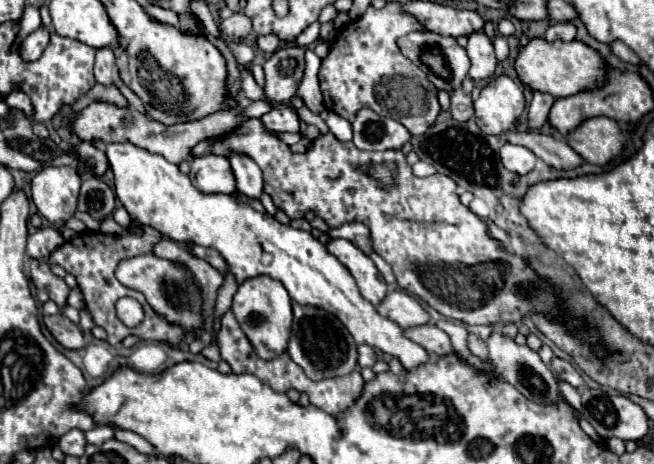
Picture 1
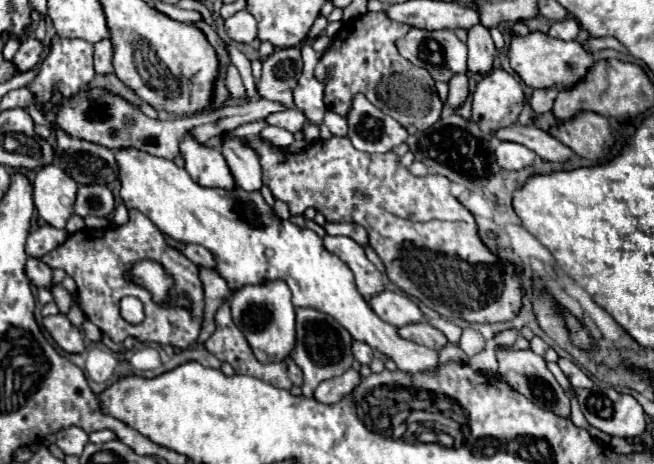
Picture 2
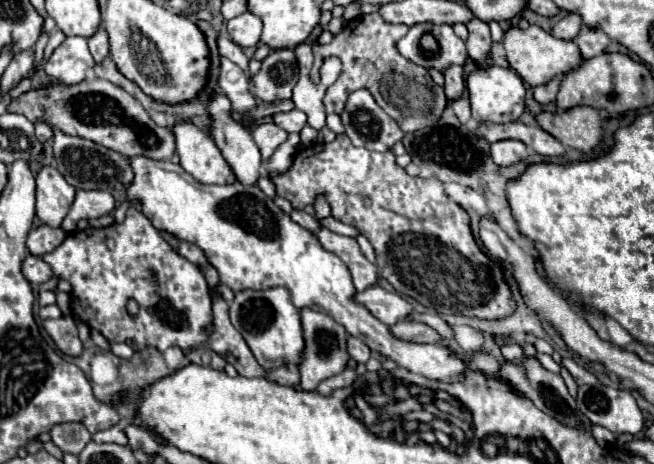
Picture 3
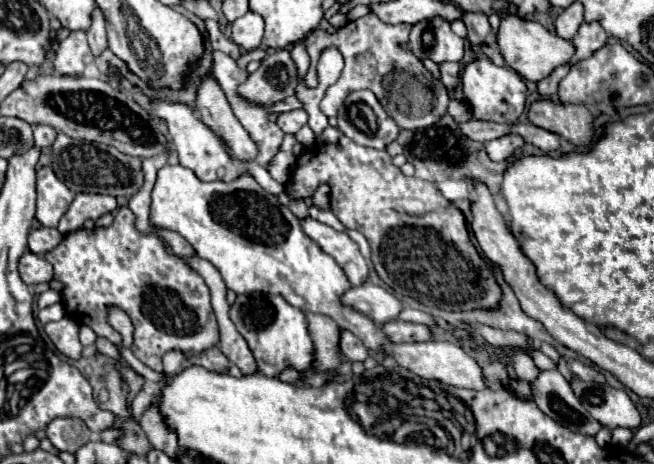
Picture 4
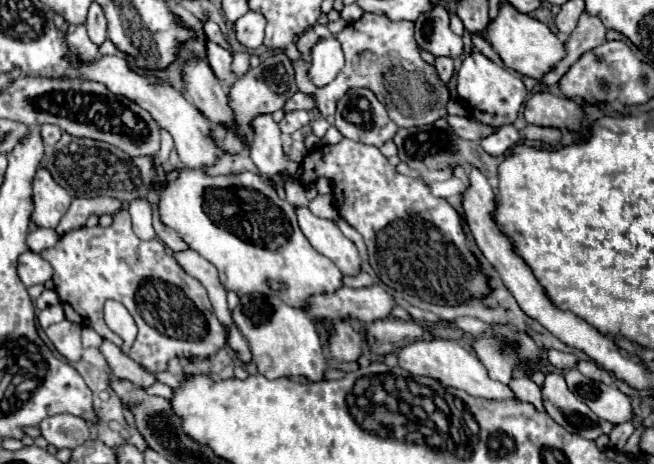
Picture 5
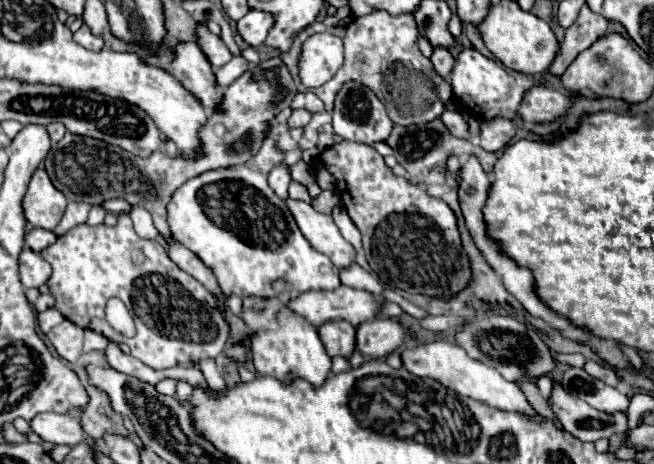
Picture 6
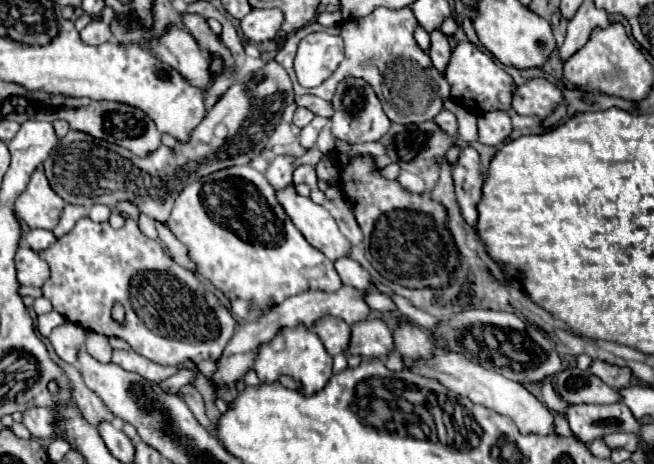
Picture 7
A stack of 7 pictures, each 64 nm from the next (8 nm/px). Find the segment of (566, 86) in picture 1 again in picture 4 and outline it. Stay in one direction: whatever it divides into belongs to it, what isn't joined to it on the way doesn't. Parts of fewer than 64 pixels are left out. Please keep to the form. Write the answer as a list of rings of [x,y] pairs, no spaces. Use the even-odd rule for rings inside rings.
[[[514,14],[502,16],[500,30],[498,30],[498,46],[502,50],[506,64],[512,70],[516,70],[524,80],[530,80],[530,82],[540,82],[542,78],[550,76],[554,72],[554,68],[568,64],[576,50],[576,48],[572,48],[572,42],[568,42],[556,34],[550,34],[542,24],[522,20]]]

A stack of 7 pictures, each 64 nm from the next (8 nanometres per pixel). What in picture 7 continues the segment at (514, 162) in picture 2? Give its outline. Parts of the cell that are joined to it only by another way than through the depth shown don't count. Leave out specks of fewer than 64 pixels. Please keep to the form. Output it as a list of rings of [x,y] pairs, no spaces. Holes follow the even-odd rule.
[[[488,112],[478,118],[480,142],[486,146],[500,146],[512,132],[510,116],[506,112]]]

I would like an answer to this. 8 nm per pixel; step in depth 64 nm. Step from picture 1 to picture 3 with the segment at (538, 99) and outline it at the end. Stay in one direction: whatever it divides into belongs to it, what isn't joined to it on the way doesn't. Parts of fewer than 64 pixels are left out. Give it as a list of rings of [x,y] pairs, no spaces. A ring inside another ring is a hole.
[[[556,76],[552,82],[536,86],[534,88],[534,100],[538,104],[550,104],[550,102],[554,102],[554,98],[558,94],[558,88],[560,88],[560,82],[562,82],[562,76]]]

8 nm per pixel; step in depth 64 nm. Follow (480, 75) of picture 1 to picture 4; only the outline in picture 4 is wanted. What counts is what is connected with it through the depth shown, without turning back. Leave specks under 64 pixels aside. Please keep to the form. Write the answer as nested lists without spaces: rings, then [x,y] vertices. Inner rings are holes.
[[[464,14],[464,24],[468,28],[468,42],[472,46],[472,52],[478,54],[480,52],[480,46],[486,44],[488,36],[490,36],[490,24],[488,24],[488,18],[484,14]]]

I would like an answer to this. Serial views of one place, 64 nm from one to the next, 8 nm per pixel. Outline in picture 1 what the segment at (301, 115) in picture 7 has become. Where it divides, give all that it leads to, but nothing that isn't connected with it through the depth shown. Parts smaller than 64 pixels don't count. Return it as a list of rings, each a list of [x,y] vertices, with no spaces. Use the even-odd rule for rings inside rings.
[[[290,108],[266,112],[266,114],[262,116],[262,122],[264,122],[266,130],[270,130],[270,132],[274,132],[274,134],[298,132],[298,130],[300,130],[300,118],[298,118],[298,114],[292,112]]]

